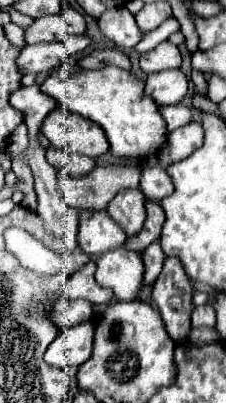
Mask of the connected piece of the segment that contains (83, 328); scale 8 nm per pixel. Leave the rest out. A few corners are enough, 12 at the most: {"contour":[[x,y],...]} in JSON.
{"contour":[[94,324],[62,330],[48,346],[50,366],[78,368],[90,358]]}

